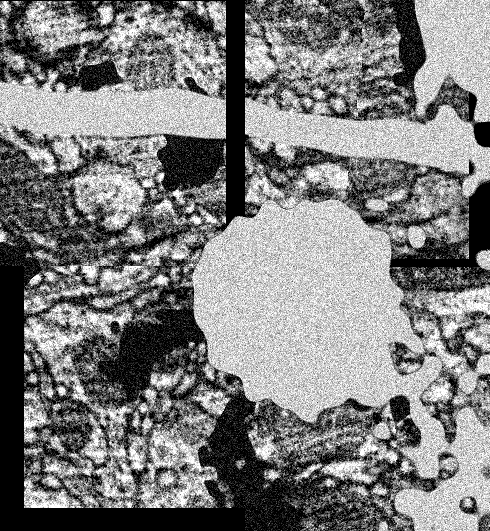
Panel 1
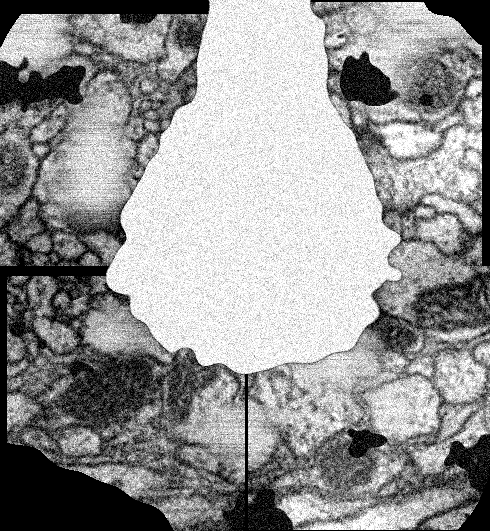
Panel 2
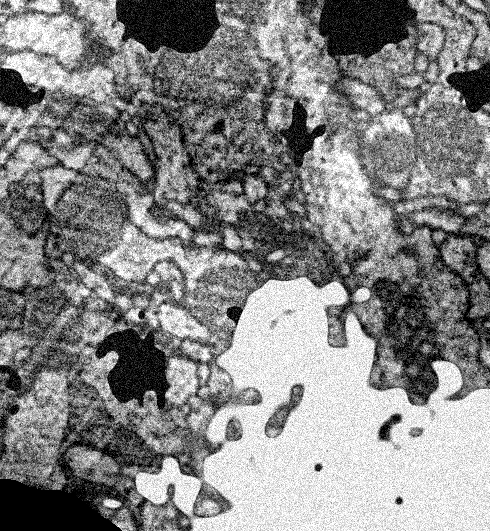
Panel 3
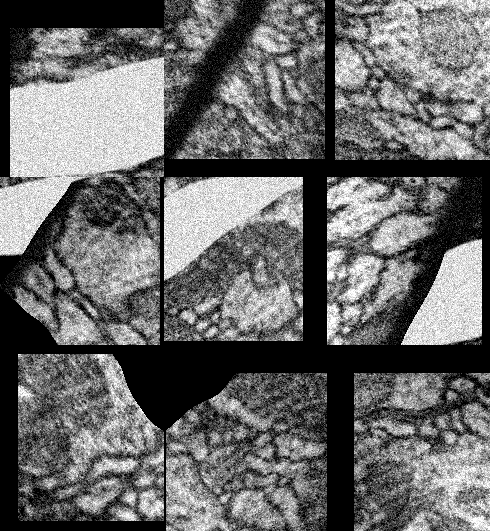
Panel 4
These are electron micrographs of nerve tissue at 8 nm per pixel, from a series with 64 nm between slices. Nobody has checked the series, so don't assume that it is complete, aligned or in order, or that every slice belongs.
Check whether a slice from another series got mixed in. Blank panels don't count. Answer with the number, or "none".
2

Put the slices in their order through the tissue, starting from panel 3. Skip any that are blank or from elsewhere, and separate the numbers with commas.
3, 4, 1

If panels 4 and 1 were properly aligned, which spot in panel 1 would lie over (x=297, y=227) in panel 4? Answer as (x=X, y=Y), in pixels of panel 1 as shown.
(x=22, y=229)

